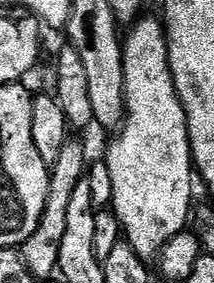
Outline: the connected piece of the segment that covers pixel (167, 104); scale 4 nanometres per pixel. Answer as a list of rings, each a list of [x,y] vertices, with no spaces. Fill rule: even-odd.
[[[139,18],[138,22],[129,28],[130,31],[125,32],[124,42],[122,45],[122,56],[124,57],[124,93],[126,94],[126,118],[120,124],[118,136],[110,143],[110,152],[104,156],[104,162],[108,167],[108,171],[112,177],[112,210],[118,219],[119,225],[122,226],[122,233],[125,242],[130,244],[141,259],[147,261],[157,260],[160,249],[164,249],[164,245],[168,245],[168,241],[172,237],[176,237],[181,231],[187,230],[188,224],[192,219],[192,206],[190,207],[190,198],[194,195],[194,187],[190,182],[195,182],[196,171],[192,166],[192,156],[190,154],[190,134],[188,133],[188,125],[186,124],[186,110],[180,101],[180,97],[176,93],[176,85],[174,78],[170,72],[170,58],[168,57],[168,45],[166,44],[166,28],[163,20]]]

